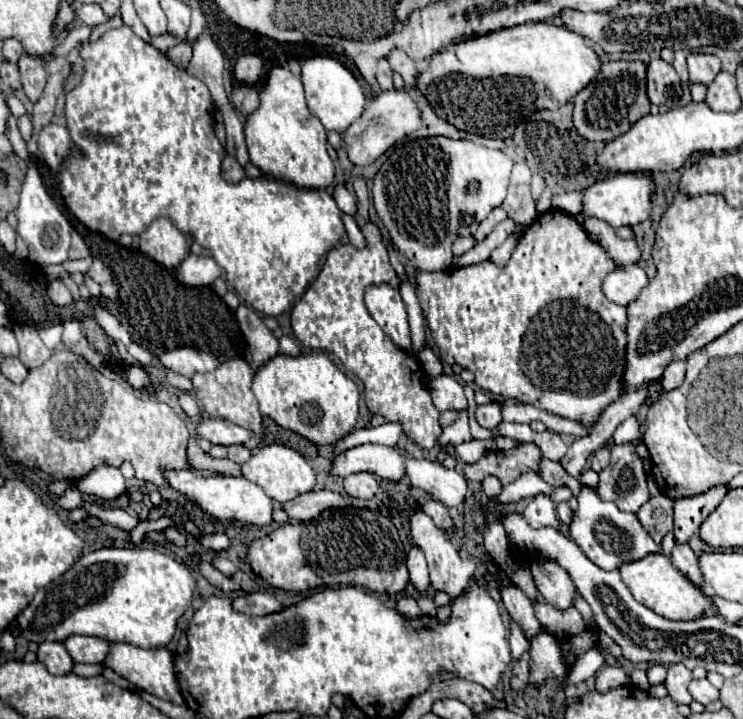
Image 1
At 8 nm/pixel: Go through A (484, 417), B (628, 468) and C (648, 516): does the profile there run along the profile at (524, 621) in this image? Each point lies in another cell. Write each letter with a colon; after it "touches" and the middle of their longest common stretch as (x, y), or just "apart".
A: apart
B: apart
C: apart

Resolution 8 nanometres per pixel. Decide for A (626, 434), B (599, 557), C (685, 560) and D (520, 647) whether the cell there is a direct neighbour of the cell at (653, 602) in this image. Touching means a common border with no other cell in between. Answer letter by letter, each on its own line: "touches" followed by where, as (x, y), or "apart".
A: apart
B: touches (639, 558)
C: touches (685, 576)
D: apart

